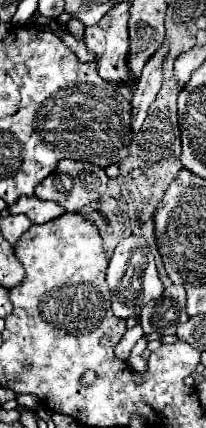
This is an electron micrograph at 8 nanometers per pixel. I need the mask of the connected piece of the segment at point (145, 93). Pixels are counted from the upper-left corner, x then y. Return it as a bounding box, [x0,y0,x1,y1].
[132,39,170,135]

